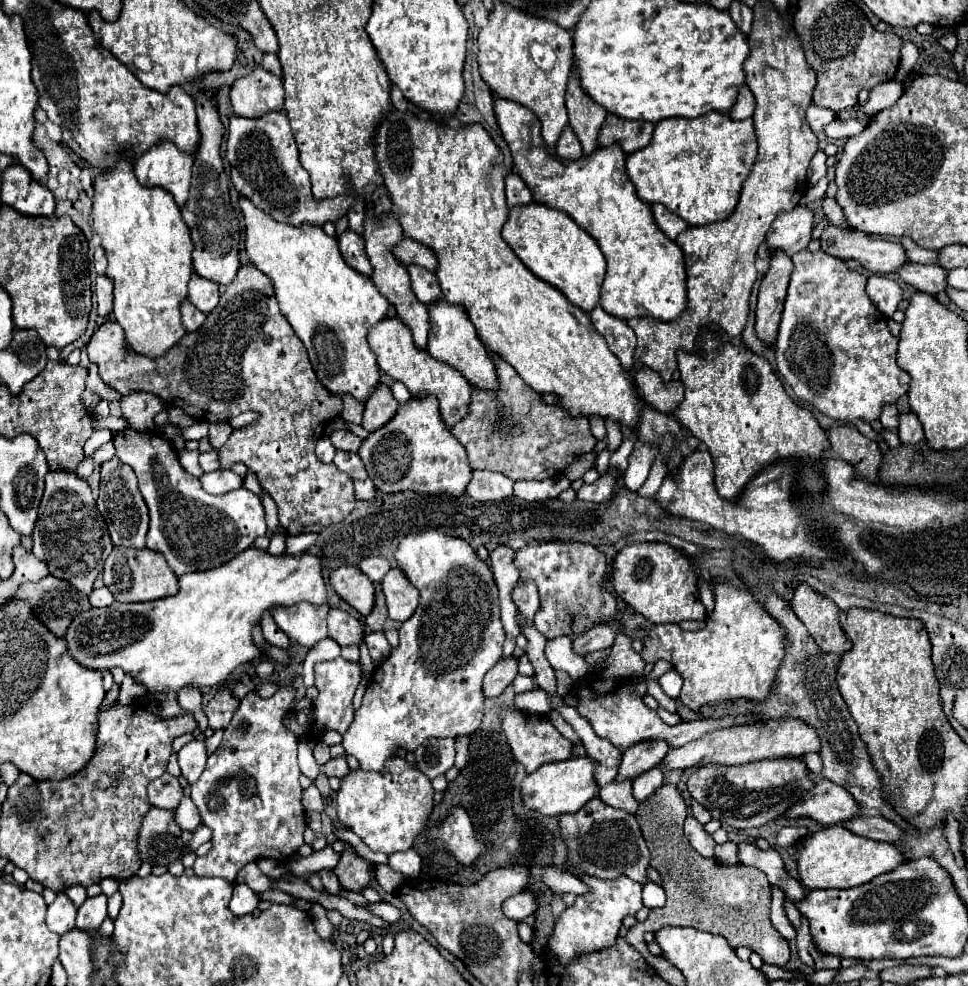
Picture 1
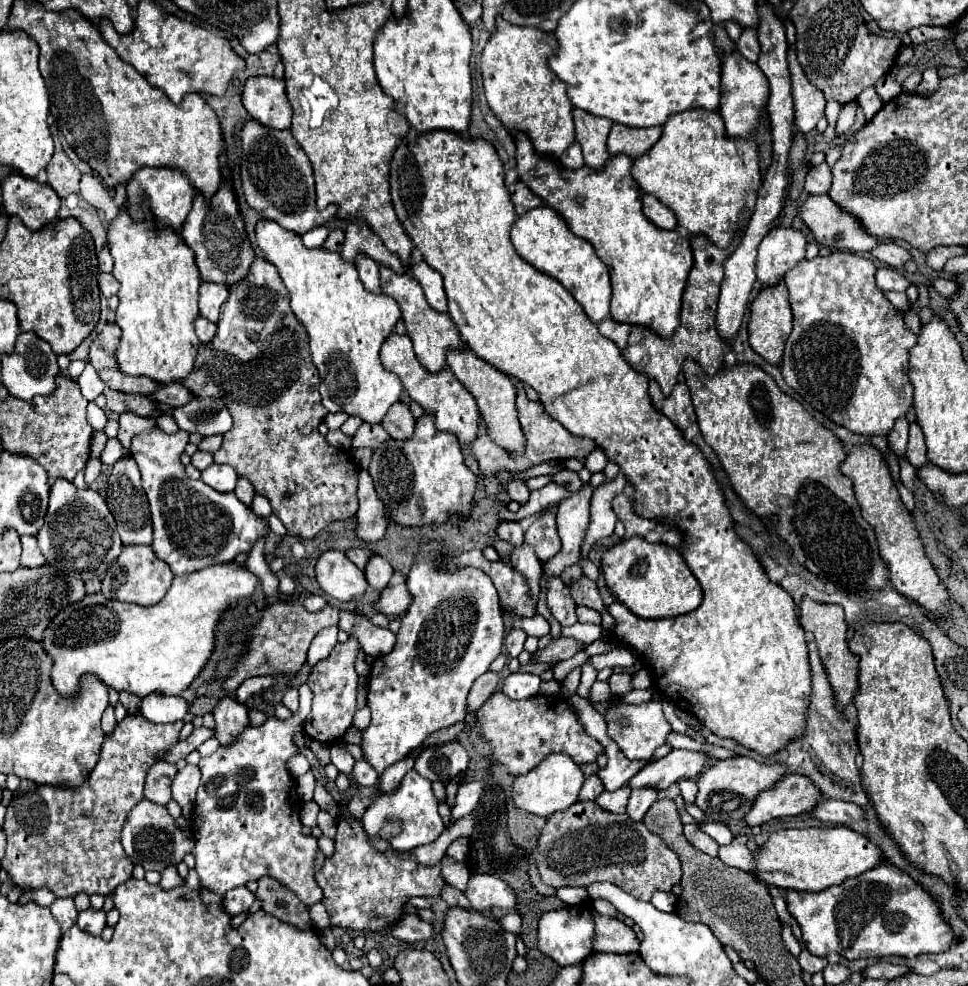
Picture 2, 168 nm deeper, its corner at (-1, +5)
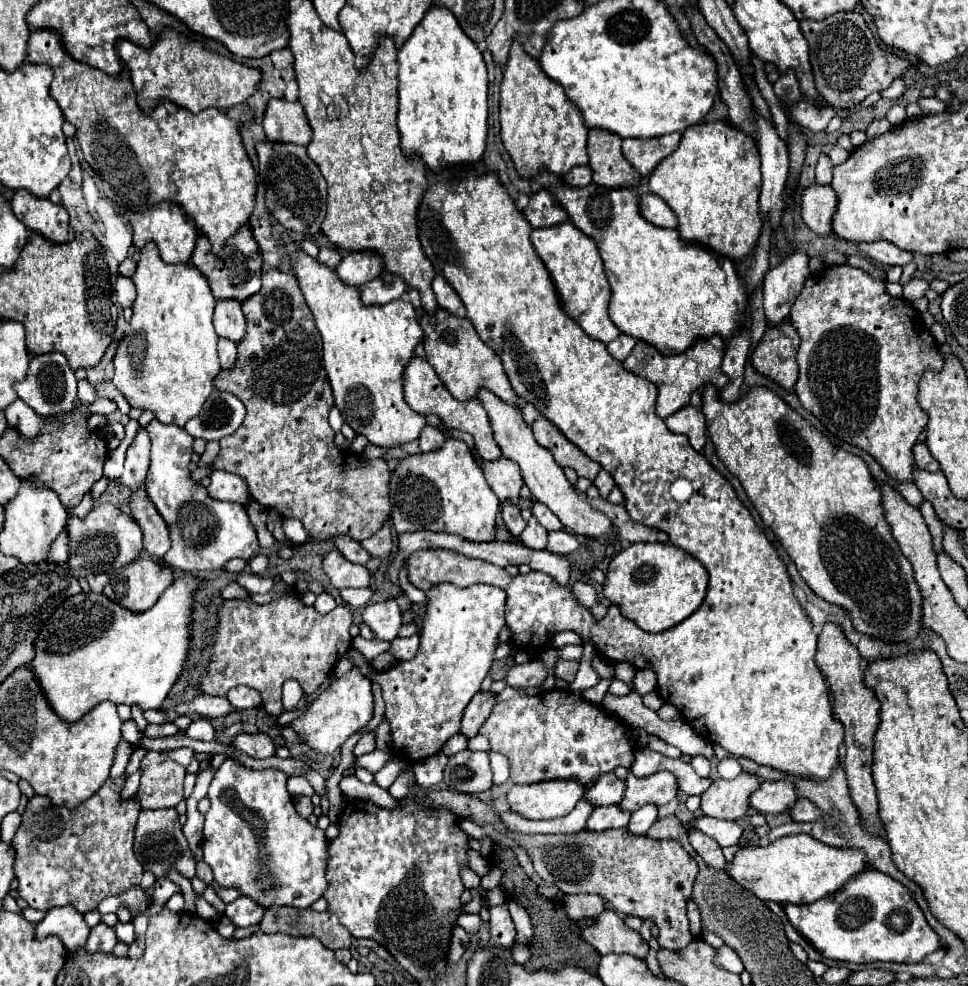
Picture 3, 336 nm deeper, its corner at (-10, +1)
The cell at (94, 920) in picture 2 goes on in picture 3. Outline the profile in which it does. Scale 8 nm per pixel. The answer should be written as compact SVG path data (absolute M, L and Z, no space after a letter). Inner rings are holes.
M100 922L90 930L90 936L88 936L88 942L84 948L90 952L112 952L116 942L118 942L116 932L110 926Z

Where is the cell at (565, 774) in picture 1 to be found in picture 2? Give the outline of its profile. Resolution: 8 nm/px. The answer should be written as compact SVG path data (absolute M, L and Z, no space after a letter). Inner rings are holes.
M551 754L533 772L515 778L515 782L511 786L511 798L517 808L521 808L529 814L537 814L537 816L547 818L553 812L567 810L569 806L573 806L573 802L577 802L577 796L579 796L583 782L585 782L583 772L567 754Z

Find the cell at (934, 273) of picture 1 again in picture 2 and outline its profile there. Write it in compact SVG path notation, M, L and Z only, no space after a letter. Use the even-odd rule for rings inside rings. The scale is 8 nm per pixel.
M881 240L881 242L873 248L871 256L877 258L879 262L883 262L883 264L895 268L895 270L903 270L903 264L911 258L911 254L909 254L905 248L897 246L895 242L887 242L887 240Z

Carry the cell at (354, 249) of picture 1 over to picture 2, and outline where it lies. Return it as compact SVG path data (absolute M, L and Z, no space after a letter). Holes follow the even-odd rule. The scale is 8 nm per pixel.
M359 256L355 262L355 268L359 272L359 278L363 282L363 286L373 292L373 294L381 294L381 282L379 282L379 264L373 262L367 256Z

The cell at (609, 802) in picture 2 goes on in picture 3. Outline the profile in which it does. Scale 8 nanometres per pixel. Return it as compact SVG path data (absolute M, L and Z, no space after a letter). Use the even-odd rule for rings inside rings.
M618 804L612 806L598 806L592 816L588 818L586 828L588 830L606 830L606 828L622 828L626 822L630 822L632 812L622 810Z

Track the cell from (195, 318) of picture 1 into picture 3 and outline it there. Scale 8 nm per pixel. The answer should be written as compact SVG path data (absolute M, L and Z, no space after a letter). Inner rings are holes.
M218 338L218 358L222 368L232 368L236 362L236 344L226 338Z

